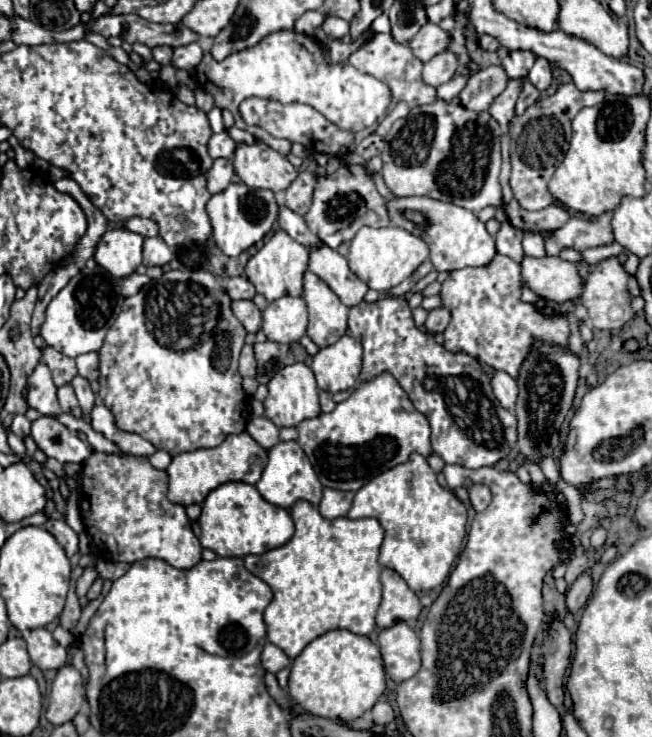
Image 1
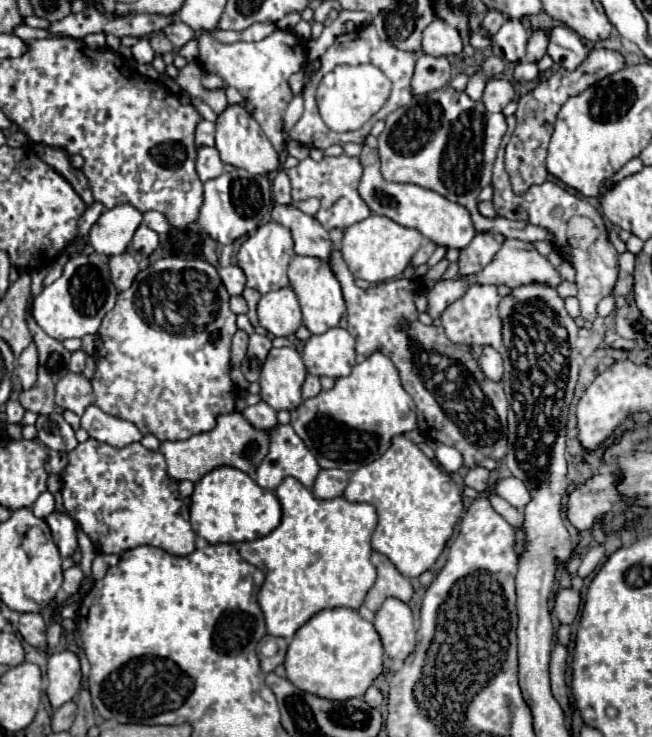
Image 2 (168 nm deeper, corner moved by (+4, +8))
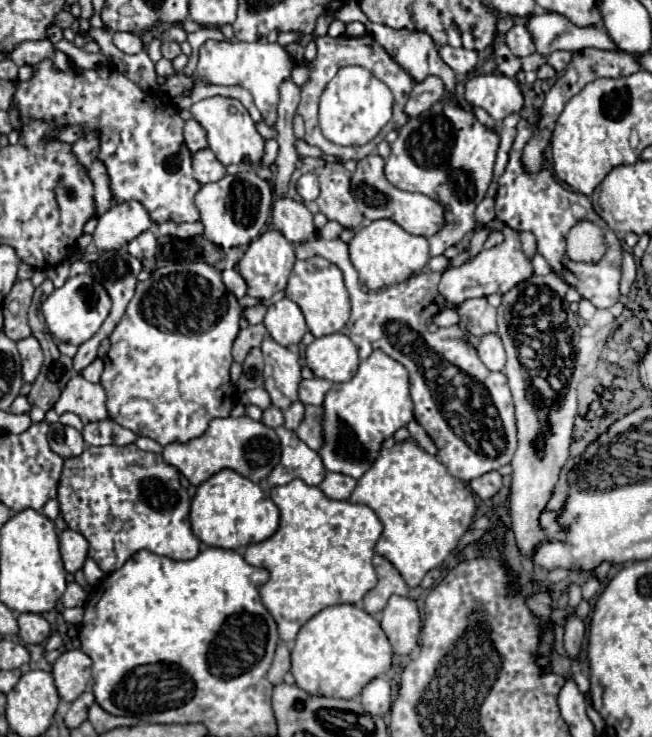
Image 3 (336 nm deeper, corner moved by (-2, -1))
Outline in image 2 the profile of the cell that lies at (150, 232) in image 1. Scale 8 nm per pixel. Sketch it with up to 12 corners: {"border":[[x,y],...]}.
{"border":[[147,211],[143,223],[157,233],[171,229],[165,215]]}

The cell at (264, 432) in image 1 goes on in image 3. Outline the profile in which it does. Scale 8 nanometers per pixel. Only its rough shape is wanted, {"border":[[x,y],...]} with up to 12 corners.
{"border":[[275,406],[263,410],[263,424],[277,428],[283,424],[283,412]]}

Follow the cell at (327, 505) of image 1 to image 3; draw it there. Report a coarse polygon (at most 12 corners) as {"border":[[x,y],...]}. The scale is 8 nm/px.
{"border":[[327,472],[319,488],[333,500],[347,500],[357,480]]}

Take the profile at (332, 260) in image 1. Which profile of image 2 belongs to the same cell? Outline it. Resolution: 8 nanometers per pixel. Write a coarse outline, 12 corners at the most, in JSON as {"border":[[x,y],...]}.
{"border":[[275,205],[273,221],[289,227],[295,253],[331,265],[335,245],[317,219]]}

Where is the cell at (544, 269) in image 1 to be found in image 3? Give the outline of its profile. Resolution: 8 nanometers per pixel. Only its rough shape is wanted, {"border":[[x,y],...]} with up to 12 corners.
{"border":[[519,234],[443,270],[449,308],[533,276]]}

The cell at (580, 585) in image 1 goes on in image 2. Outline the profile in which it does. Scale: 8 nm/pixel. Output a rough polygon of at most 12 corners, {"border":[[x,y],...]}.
{"border":[[573,587],[555,597],[555,615],[573,623],[581,595]]}

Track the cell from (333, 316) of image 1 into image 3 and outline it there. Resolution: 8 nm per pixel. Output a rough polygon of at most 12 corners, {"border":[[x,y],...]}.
{"border":[[321,256],[295,262],[285,296],[315,338],[339,332],[351,302]]}

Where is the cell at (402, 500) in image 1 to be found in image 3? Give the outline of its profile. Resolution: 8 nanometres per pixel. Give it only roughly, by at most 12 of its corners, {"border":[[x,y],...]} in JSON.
{"border":[[413,440],[381,450],[349,502],[419,586],[467,532],[471,488]]}

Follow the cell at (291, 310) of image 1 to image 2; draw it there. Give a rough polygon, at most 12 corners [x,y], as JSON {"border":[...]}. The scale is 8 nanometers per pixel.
{"border":[[291,287],[257,305],[259,325],[275,337],[293,335],[301,307]]}

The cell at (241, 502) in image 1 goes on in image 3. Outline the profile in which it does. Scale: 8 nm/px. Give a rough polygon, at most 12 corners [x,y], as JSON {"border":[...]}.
{"border":[[229,468],[197,486],[201,542],[229,550],[267,540],[279,508]]}

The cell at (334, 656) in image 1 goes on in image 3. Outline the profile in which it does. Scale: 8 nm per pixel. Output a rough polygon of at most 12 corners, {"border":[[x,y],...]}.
{"border":[[359,606],[323,608],[291,650],[297,686],[355,698],[393,648]]}

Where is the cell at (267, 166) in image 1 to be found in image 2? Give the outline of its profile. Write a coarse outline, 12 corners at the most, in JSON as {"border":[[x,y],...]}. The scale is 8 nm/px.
{"border":[[229,105],[215,121],[221,161],[255,175],[281,169],[259,123]]}

